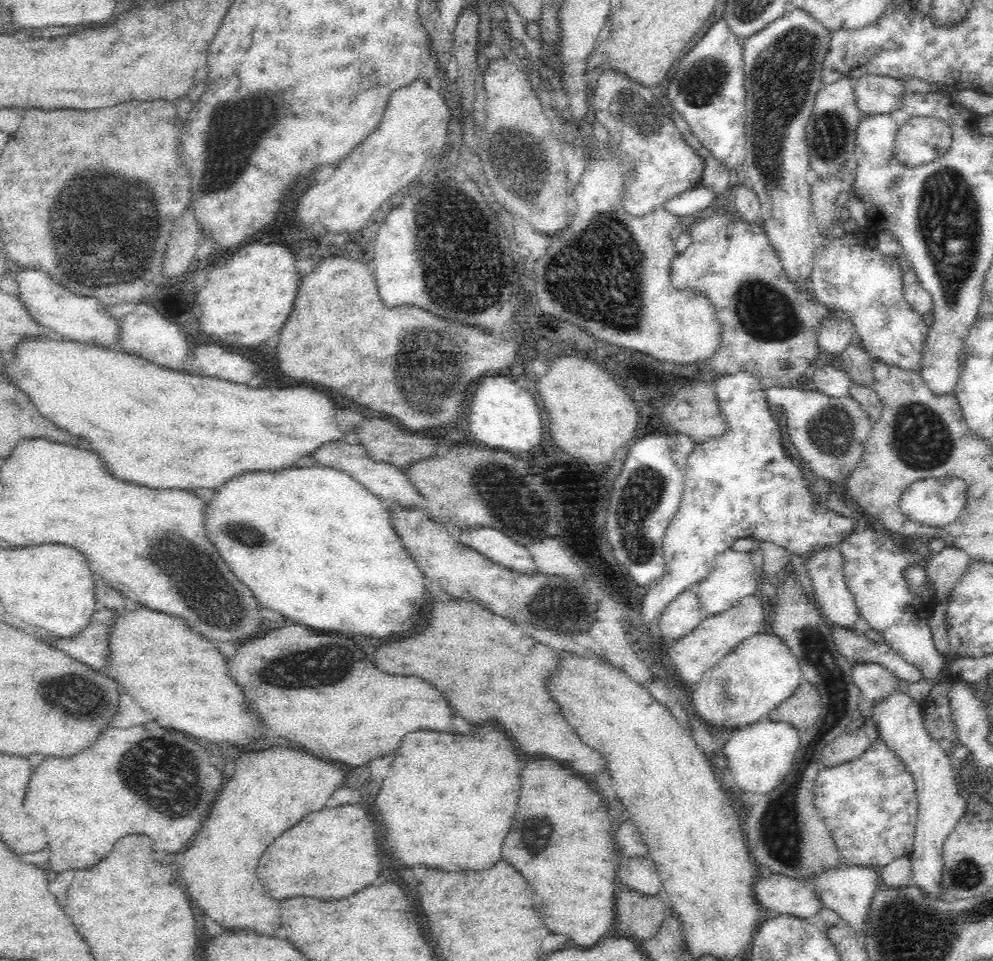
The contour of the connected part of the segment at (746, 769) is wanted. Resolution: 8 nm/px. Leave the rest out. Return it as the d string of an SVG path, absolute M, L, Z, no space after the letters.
M764 717L754 724L748 723L734 727L728 738L724 738L722 748L718 748L728 758L729 777L745 792L764 793L780 784L794 763L800 748L800 730L786 720L772 720Z

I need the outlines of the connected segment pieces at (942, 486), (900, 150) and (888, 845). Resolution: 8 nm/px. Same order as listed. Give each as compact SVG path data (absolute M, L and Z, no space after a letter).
M954 476L946 478L921 478L912 482L900 496L899 512L910 521L932 526L934 529L954 522L961 513L967 496L967 484Z
M910 116L894 132L891 154L902 165L914 167L936 159L949 144L950 130L944 121Z
M878 738L860 756L844 763L822 767L812 782L813 806L822 819L841 860L862 866L884 866L896 856L909 856L914 841L917 803L913 778L901 758L889 752L887 745Z

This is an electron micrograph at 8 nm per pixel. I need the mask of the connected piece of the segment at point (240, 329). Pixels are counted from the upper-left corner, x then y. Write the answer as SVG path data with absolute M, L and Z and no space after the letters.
M250 241L246 244L230 256L219 258L218 262L232 260L224 268L212 268L208 272L208 284L196 292L195 300L202 311L200 328L206 334L218 336L228 344L258 346L274 336L288 320L294 310L302 274L296 268L296 256L286 246Z

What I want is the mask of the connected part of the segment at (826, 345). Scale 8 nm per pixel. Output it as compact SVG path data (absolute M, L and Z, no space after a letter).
M845 314L832 316L830 320L824 320L823 328L817 335L820 350L833 355L836 359L850 344L850 336L856 334Z

